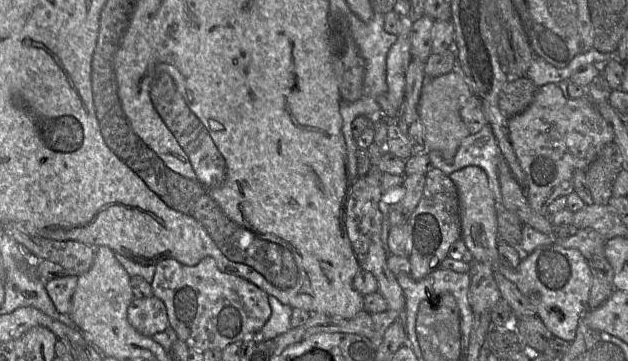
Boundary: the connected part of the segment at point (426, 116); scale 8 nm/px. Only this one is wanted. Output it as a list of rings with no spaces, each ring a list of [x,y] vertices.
[[[453,70],[434,79],[424,79],[418,114],[424,127],[426,149],[438,151],[448,163],[452,163],[462,140],[471,135],[460,115],[471,94],[470,86],[460,71]]]

